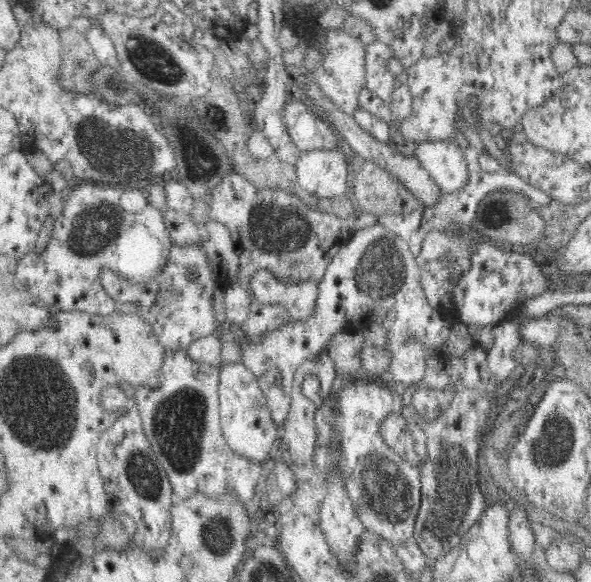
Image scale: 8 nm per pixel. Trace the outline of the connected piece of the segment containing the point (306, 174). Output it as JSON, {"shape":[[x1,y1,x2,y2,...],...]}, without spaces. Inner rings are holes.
{"shape":[[341,146,334,150,319,149,301,151,296,161,298,183,322,197,340,195,346,189,347,150]]}

